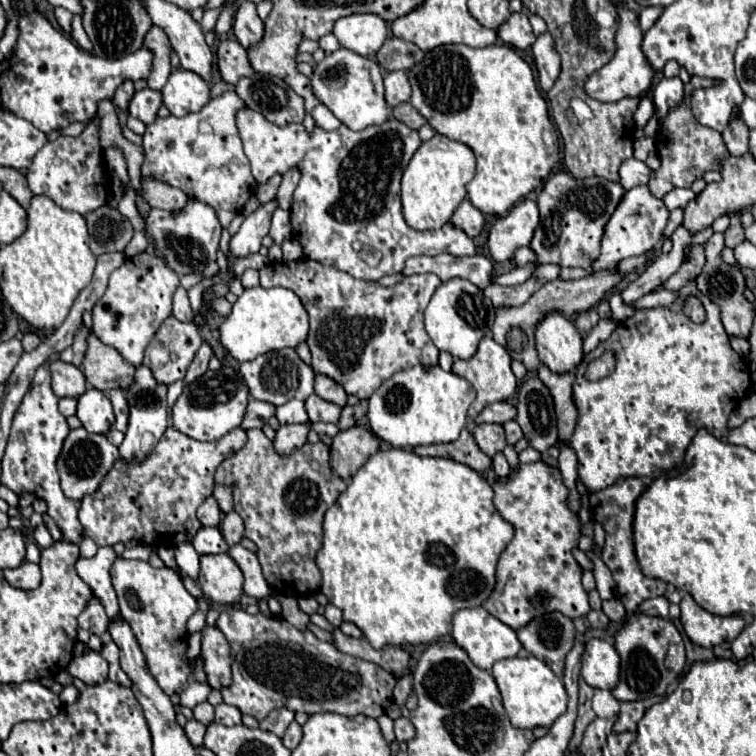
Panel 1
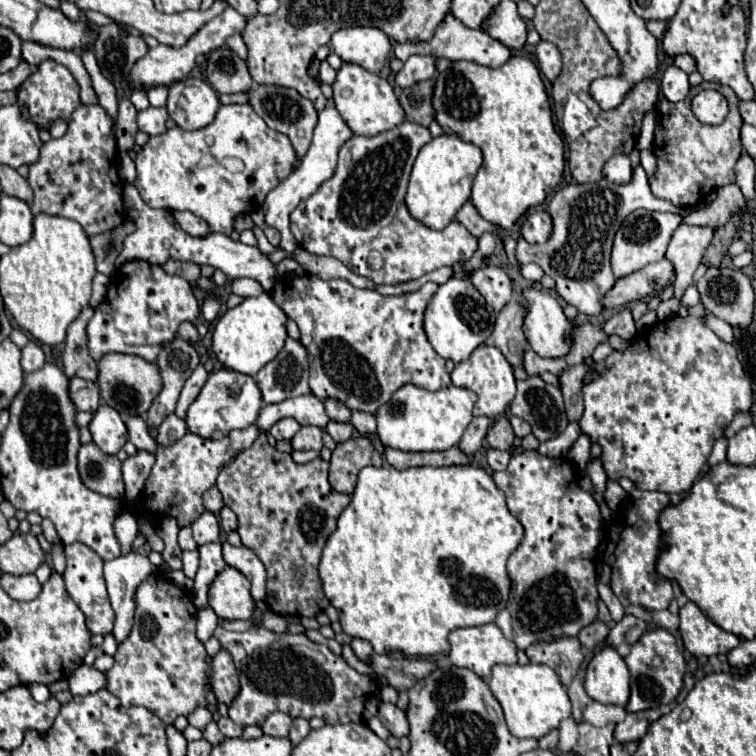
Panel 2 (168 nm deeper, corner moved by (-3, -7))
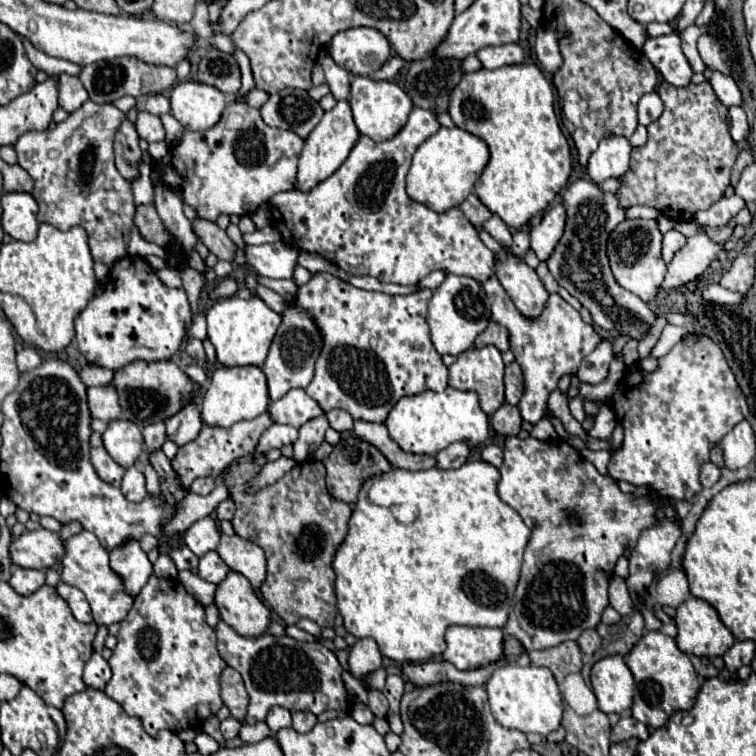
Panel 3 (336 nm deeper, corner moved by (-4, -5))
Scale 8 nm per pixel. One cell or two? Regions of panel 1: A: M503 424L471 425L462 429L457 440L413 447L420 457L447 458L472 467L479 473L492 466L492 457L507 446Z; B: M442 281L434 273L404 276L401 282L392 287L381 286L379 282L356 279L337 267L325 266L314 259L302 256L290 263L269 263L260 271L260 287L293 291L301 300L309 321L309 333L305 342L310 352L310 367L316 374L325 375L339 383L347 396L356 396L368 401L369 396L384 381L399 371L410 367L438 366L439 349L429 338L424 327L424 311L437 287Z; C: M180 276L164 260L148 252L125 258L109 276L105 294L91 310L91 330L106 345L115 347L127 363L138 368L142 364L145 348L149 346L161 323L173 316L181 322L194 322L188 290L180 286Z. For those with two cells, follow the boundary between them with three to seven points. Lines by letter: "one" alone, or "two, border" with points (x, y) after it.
A: two, border (469, 427), (468, 429), (476, 444), (491, 458)
B: one
C: two, border (179, 285), (174, 291), (170, 304), (172, 315)

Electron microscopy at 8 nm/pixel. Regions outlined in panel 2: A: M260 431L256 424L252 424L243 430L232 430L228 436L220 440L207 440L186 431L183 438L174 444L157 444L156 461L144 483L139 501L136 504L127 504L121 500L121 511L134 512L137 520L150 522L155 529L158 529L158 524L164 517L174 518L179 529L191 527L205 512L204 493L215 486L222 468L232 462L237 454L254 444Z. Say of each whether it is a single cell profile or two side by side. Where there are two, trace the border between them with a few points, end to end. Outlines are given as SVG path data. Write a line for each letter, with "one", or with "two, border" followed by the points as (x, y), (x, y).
A: one

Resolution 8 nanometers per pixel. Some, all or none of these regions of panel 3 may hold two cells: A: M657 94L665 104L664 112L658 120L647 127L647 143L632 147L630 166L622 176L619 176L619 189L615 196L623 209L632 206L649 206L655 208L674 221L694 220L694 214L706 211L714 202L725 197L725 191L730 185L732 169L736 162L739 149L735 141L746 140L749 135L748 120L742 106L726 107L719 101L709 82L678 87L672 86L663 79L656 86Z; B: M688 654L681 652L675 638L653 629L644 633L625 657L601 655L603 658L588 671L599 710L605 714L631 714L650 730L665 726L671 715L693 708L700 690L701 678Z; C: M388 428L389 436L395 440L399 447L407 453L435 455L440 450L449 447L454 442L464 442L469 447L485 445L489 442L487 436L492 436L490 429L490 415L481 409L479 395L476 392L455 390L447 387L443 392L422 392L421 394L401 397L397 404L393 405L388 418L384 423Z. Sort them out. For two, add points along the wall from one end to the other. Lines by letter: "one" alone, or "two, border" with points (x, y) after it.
A: two, border (728, 107), (728, 133), (734, 141)
B: two, border (625, 657), (624, 661), (634, 680), (633, 697), (629, 712)
C: one

